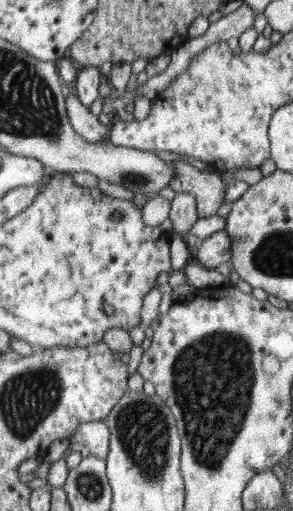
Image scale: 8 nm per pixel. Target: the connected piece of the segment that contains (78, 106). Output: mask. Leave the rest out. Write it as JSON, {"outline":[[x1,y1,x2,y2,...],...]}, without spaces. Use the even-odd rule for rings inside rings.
{"outline":[[71,92,67,98,67,115,82,138,91,143,107,142,110,126,103,126,98,117,78,100,75,92]]}

